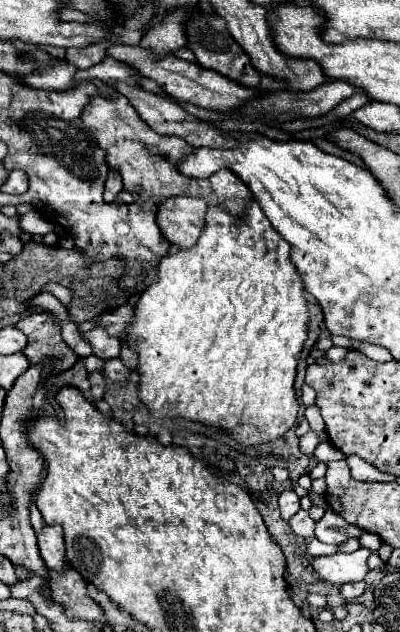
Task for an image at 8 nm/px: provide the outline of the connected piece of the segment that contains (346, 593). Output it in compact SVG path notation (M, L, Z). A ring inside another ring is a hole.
M359 581L359 583L343 583L339 589L341 589L341 595L343 595L345 601L355 601L357 597L363 595L365 581Z

